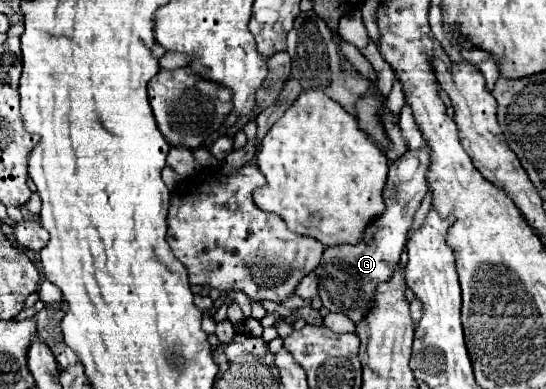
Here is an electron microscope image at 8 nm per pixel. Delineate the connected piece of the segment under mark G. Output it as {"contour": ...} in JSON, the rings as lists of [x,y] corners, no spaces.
{"contour":[[[426,144],[418,150],[408,150],[408,154],[392,162],[388,180],[382,192],[386,202],[386,212],[374,218],[366,226],[364,238],[358,244],[354,246],[340,244],[324,250],[322,262],[314,272],[318,278],[318,296],[322,298],[322,304],[330,312],[340,310],[354,324],[358,324],[374,308],[376,288],[378,284],[388,282],[392,278],[394,268],[400,260],[400,254],[404,252],[406,234],[412,228],[414,212],[420,208],[420,202],[428,192],[428,178],[426,178],[428,168],[430,168],[430,148]]]}

